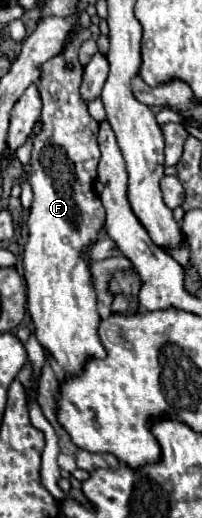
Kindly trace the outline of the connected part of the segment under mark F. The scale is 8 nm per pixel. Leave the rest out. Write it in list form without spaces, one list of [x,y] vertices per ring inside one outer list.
[[[78,21],[70,31],[70,39],[66,47],[52,59],[48,59],[42,67],[42,75],[38,81],[40,97],[42,97],[42,117],[40,117],[40,133],[34,137],[34,149],[30,159],[30,185],[34,191],[34,201],[28,217],[28,243],[24,249],[24,279],[28,287],[28,311],[32,315],[32,323],[36,329],[36,337],[40,345],[64,367],[66,375],[78,373],[86,359],[90,357],[106,357],[106,351],[98,339],[98,321],[100,315],[96,311],[96,291],[92,285],[90,261],[84,257],[84,251],[90,249],[98,241],[98,235],[104,227],[104,207],[100,197],[94,193],[96,167],[100,161],[100,149],[96,141],[98,123],[88,113],[88,105],[80,95],[82,73],[78,73],[78,47],[84,39],[90,39],[92,33],[86,29],[78,29]]]

